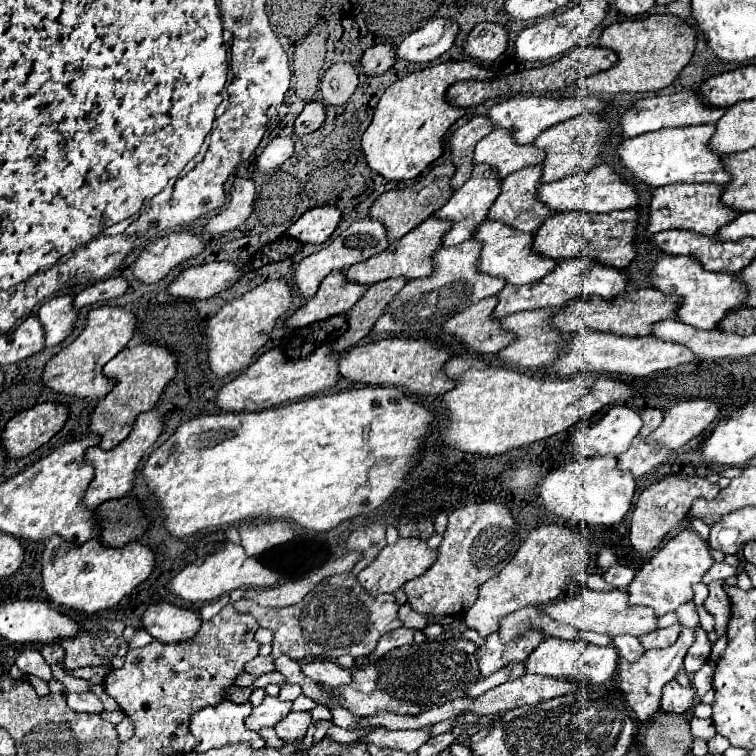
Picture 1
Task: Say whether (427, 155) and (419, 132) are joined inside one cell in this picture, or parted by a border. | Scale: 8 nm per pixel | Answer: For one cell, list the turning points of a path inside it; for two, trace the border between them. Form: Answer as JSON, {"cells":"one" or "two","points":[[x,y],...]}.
{"cells":"one","points":[[431,141]]}

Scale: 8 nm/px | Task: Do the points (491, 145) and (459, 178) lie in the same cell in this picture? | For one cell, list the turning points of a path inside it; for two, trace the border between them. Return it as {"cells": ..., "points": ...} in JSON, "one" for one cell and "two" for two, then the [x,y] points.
{"cells":"two","points":[[474,166],[472,162],[472,150],[474,150],[475,145],[483,137],[486,137],[489,133],[492,133],[494,130]]}

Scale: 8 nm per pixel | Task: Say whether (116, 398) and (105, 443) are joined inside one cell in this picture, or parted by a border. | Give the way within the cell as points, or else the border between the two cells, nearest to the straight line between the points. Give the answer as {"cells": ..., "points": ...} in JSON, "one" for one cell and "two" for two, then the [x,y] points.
{"cells":"one","points":[[115,423]]}

